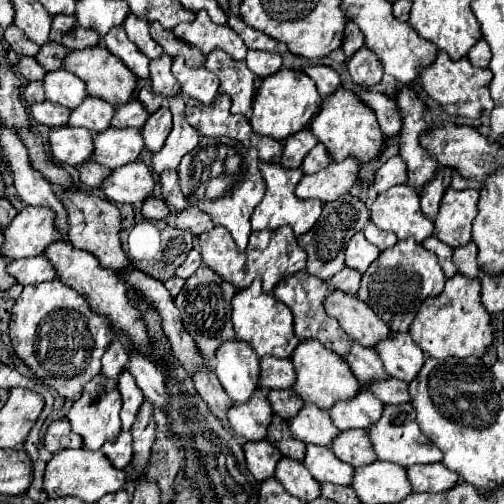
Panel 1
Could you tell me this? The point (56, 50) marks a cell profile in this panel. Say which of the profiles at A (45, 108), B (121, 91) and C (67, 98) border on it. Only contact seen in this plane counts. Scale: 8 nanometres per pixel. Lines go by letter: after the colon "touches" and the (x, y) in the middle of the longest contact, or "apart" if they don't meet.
A: apart
B: touches (64, 58)
C: touches (53, 69)

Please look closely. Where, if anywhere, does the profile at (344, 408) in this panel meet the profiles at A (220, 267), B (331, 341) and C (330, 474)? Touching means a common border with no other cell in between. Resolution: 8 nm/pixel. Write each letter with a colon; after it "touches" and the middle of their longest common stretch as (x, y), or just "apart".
A: apart
B: apart
C: apart

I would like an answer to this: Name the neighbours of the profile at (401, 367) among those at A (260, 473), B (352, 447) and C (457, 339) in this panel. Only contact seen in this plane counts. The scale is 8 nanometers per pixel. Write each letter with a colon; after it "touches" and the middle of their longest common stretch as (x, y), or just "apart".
A: apart
B: apart
C: touches (415, 343)

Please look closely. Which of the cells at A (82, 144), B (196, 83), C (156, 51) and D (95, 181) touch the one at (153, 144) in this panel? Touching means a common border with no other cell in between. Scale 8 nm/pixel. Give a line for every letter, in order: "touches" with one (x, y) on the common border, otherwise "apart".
A: apart
B: apart
C: apart
D: apart

